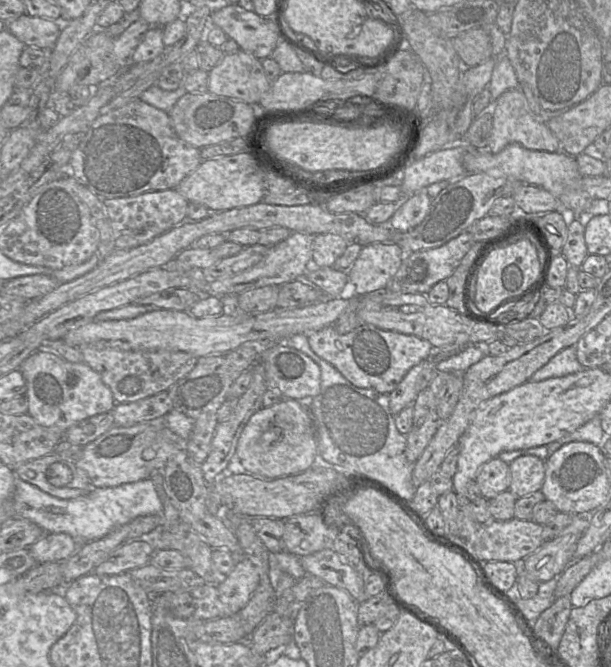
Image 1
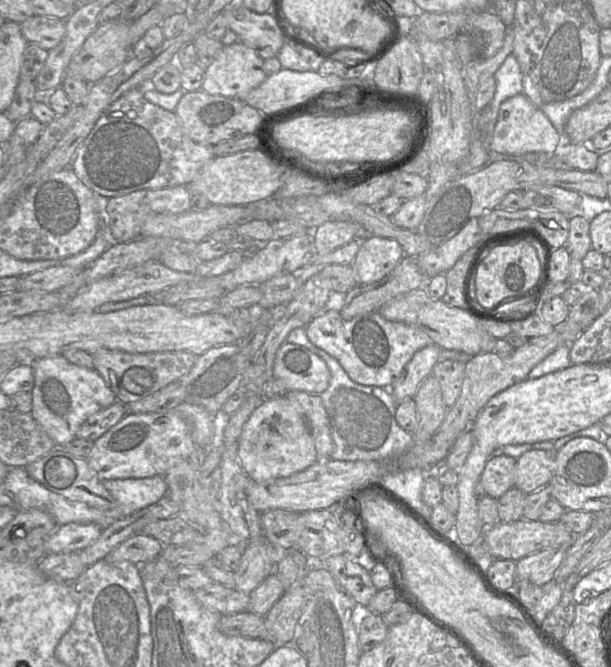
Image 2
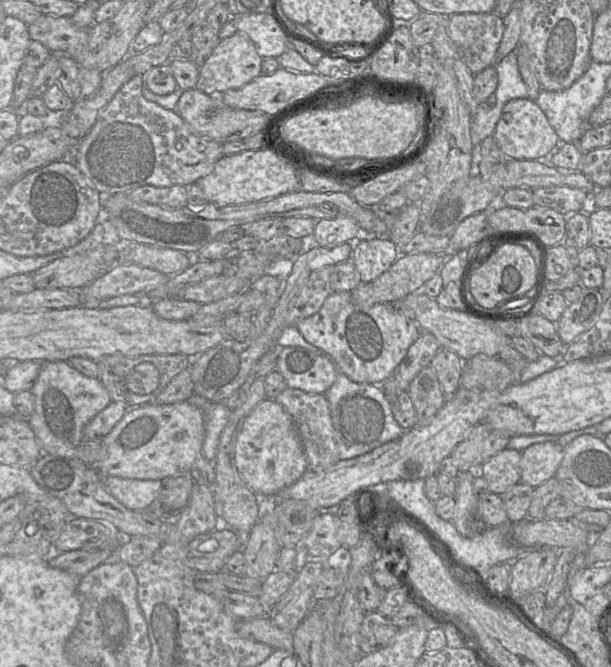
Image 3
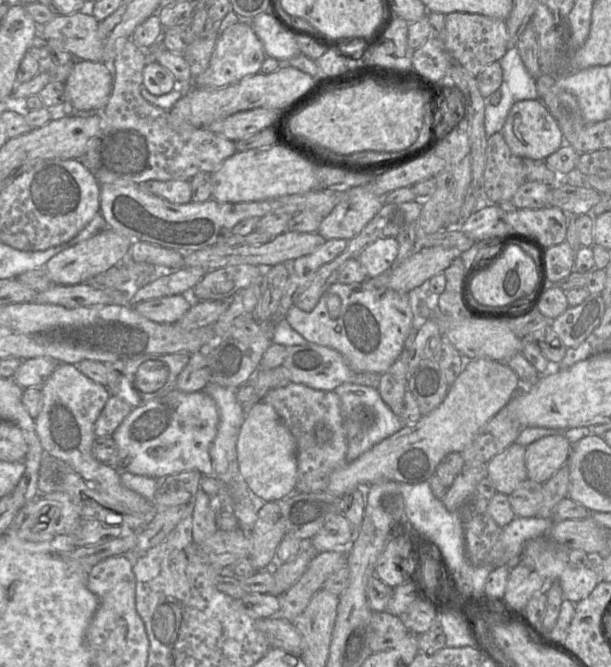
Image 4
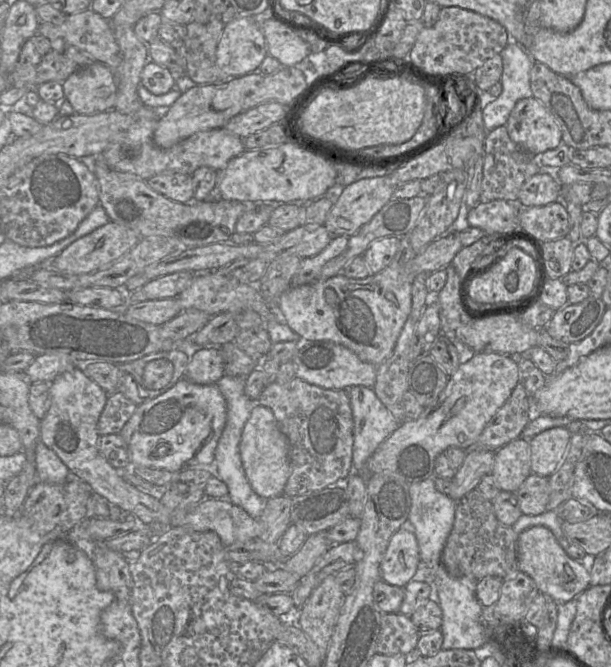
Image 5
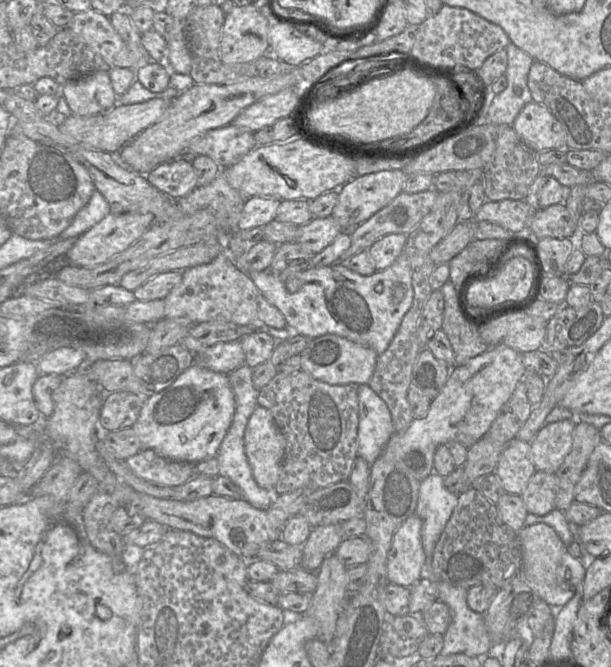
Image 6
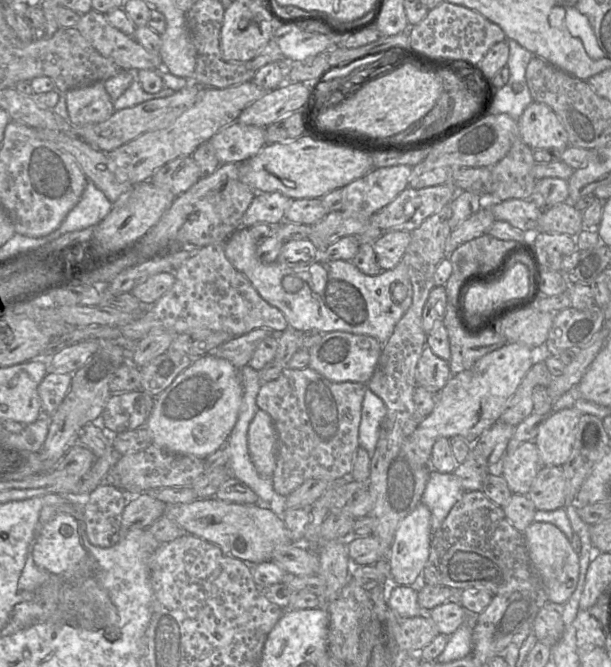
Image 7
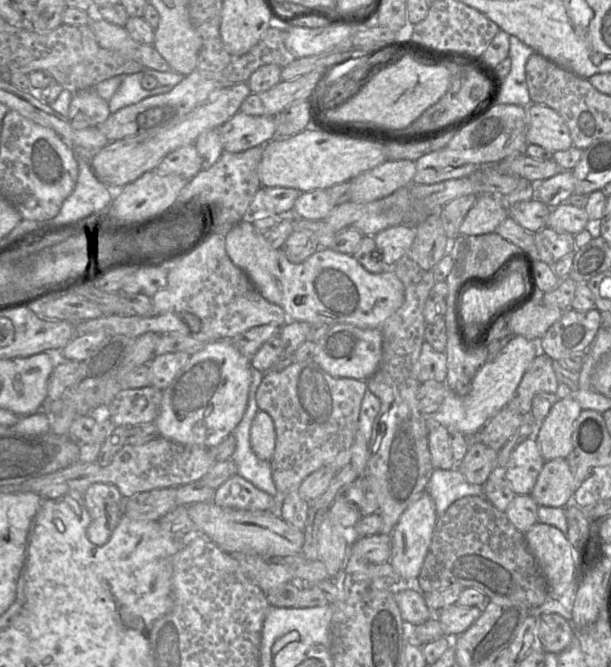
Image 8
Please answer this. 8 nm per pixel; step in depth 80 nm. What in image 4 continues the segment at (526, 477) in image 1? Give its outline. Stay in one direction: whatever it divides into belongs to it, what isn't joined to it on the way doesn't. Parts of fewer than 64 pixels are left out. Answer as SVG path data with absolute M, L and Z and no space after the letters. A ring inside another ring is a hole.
M563 435L544 436L526 447L527 478L543 484L567 464L571 444Z

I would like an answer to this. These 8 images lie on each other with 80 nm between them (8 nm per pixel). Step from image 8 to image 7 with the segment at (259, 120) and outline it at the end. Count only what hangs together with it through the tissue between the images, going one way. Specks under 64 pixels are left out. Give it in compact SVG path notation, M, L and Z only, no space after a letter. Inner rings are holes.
M235 121L220 129L207 142L213 147L219 164L242 164L266 145L266 130Z

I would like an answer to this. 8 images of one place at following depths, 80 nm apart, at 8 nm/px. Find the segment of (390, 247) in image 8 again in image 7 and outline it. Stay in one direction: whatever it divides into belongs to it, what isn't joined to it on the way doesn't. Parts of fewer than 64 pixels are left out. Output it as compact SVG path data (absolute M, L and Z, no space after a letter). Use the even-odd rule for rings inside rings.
M388 232L373 243L377 264L382 271L393 269L401 262L403 255L411 242L411 232Z

